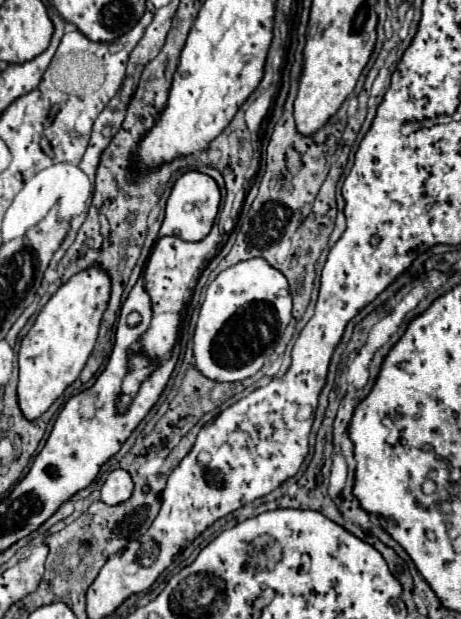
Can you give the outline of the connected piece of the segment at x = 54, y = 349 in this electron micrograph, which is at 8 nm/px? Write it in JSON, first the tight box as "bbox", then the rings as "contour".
{"bbox":[18,267,108,421],"contour":[[[90,267],[70,277],[70,281],[66,281],[42,307],[18,351],[18,405],[28,421],[36,421],[64,393],[64,389],[78,379],[94,349],[108,297],[108,275],[98,267]]]}

